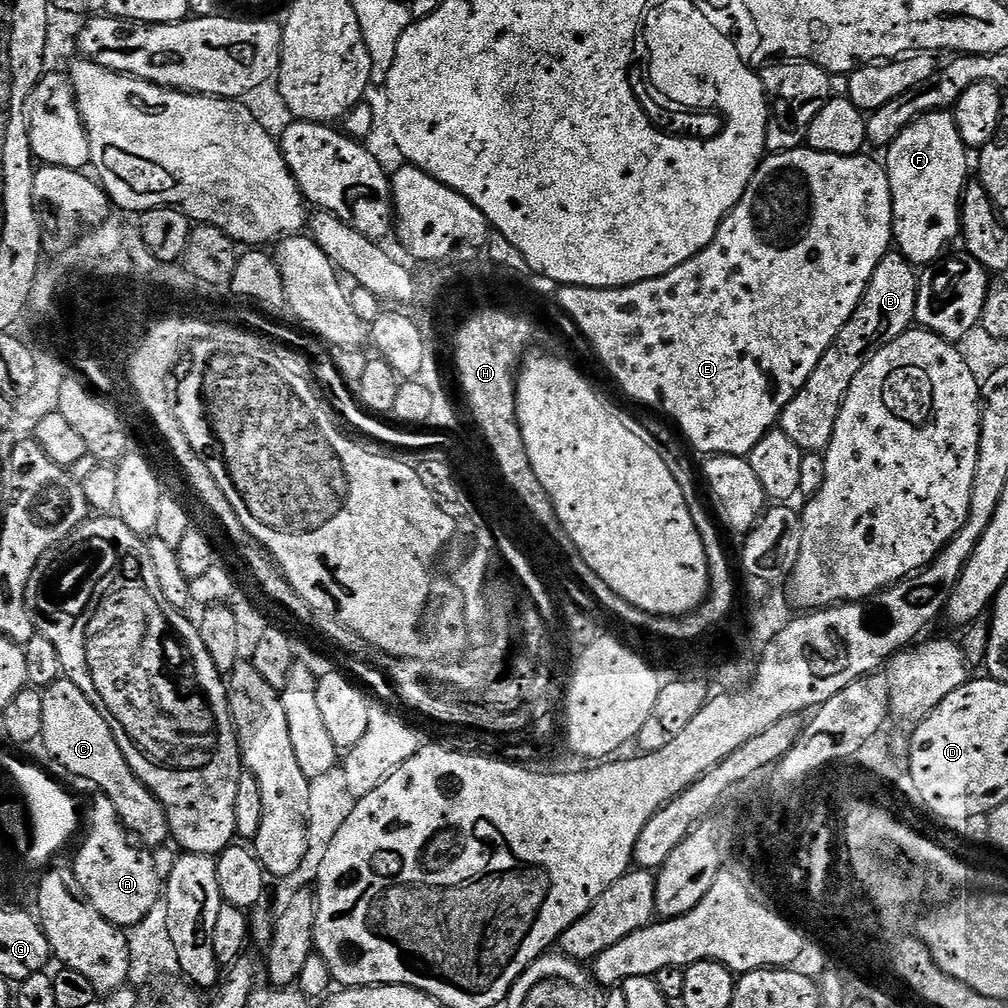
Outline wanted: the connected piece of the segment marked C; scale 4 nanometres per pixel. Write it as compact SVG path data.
M67 678L55 680L42 692L42 730L39 739L44 740L44 748L72 776L89 780L103 795L114 802L120 820L133 837L140 836L139 843L155 850L167 845L170 840L168 819L164 807L154 798L152 791L130 770L130 762L122 754L106 718Z

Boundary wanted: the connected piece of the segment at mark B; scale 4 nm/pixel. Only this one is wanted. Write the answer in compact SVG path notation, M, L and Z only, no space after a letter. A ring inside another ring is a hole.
M889 250L882 258L882 262L878 262L878 266L866 286L864 297L860 299L860 305L856 307L854 314L846 322L846 326L842 326L842 330L834 338L834 342L826 350L826 354L822 354L818 366L814 366L814 374L810 374L810 378L804 383L802 390L798 390L796 397L782 410L778 421L779 431L784 432L786 438L790 438L790 442L794 442L798 447L804 449L805 453L823 454L827 452L830 442L834 438L834 426L838 422L838 414L842 410L844 399L854 378L858 378L858 370L862 370L862 366L866 366L872 353L882 350L882 346L894 342L894 338L898 338L903 332L909 331L913 327L917 279L917 269L911 262L900 251Z

